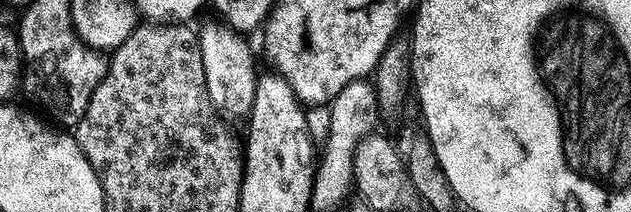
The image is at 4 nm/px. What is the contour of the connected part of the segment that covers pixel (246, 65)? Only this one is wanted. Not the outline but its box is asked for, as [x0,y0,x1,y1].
[199,25,256,117]

